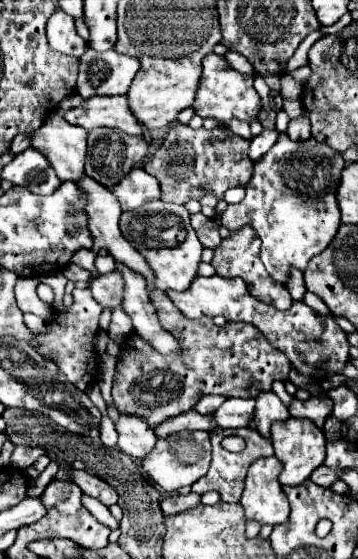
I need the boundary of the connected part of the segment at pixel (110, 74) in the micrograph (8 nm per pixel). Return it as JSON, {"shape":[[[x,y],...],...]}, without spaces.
{"shape":[[[86,48],[80,58],[80,74],[76,92],[88,100],[94,96],[126,94],[140,64],[136,58],[118,54],[116,50],[98,52]]]}

